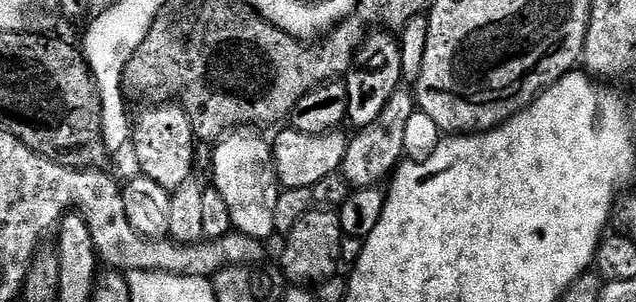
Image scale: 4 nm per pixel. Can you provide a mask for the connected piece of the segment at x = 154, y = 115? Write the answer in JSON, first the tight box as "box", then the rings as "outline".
{"box":[132,105,196,193],"outline":[[[154,105],[146,110],[150,111],[138,115],[134,124],[132,155],[145,178],[156,181],[173,193],[191,182],[190,170],[194,167],[196,146],[194,131],[188,116],[176,105]]]}

